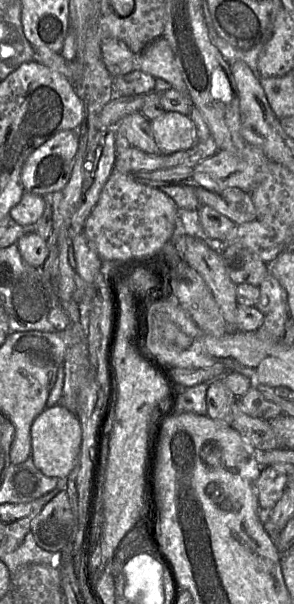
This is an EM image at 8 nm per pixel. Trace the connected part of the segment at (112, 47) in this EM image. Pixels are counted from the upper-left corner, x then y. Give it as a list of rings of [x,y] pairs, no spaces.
[[[117,39],[105,40],[102,44],[102,57],[112,77],[139,70],[139,55]]]

